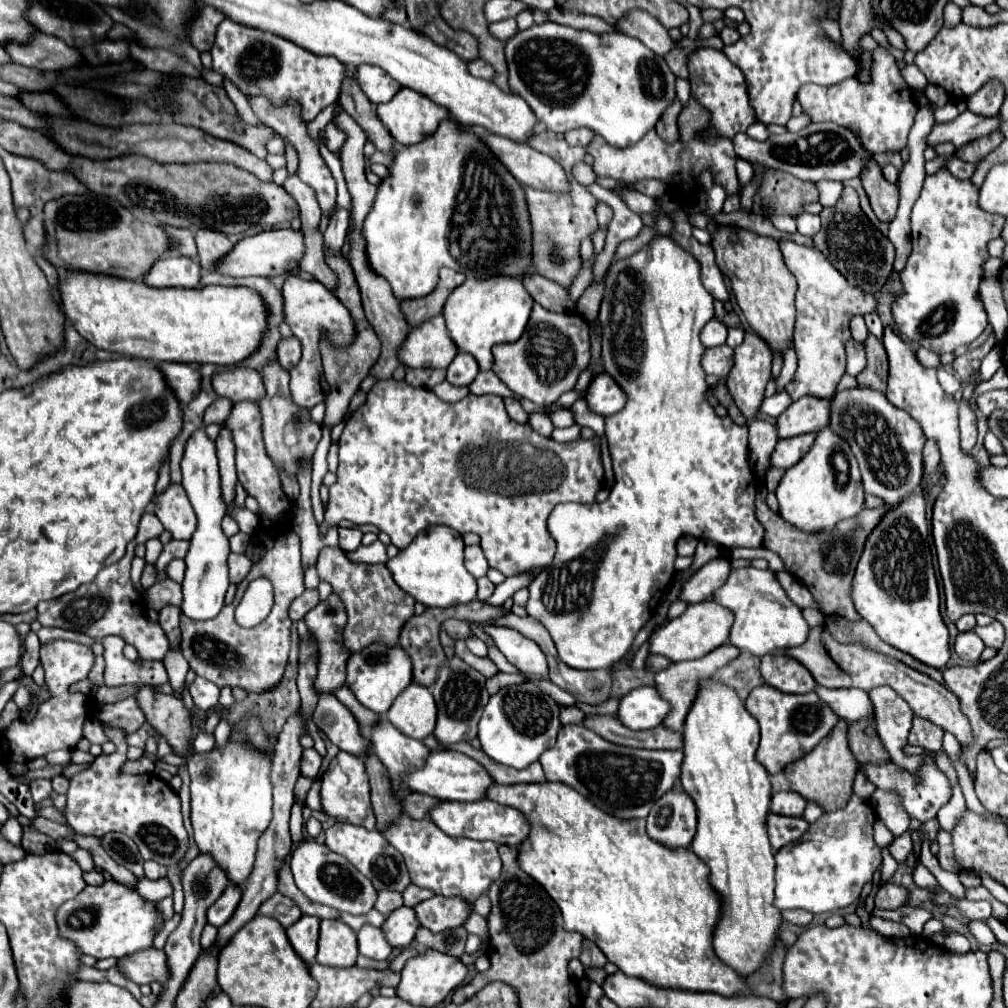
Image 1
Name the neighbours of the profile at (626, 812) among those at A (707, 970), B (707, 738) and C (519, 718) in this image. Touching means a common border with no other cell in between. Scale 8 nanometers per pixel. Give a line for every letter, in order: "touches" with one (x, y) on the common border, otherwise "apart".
A: touches (593, 803)
B: touches (680, 764)
C: touches (553, 745)

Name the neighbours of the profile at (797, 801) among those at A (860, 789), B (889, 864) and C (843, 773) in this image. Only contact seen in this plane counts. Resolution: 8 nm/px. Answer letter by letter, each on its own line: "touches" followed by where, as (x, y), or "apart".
A: apart
B: apart
C: touches (800, 794)

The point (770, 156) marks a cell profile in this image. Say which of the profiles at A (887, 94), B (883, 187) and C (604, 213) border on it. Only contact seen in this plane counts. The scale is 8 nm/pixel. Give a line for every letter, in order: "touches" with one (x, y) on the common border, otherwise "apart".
A: touches (849, 130)
B: touches (865, 169)
C: apart

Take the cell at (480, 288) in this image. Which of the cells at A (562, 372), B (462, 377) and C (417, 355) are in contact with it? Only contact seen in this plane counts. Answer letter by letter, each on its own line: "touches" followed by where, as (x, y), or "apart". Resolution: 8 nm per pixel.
A: touches (514, 340)
B: touches (472, 357)
C: touches (448, 334)

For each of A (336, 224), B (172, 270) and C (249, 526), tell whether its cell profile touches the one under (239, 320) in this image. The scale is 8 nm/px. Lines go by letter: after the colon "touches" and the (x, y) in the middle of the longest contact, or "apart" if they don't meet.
A: apart
B: touches (167, 287)
C: apart

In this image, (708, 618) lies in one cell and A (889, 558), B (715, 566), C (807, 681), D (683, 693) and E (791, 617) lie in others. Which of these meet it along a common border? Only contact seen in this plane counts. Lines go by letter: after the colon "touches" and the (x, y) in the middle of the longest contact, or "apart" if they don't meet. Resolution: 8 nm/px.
A: apart
B: touches (700, 602)
C: apart
D: touches (703, 655)
E: touches (728, 609)

